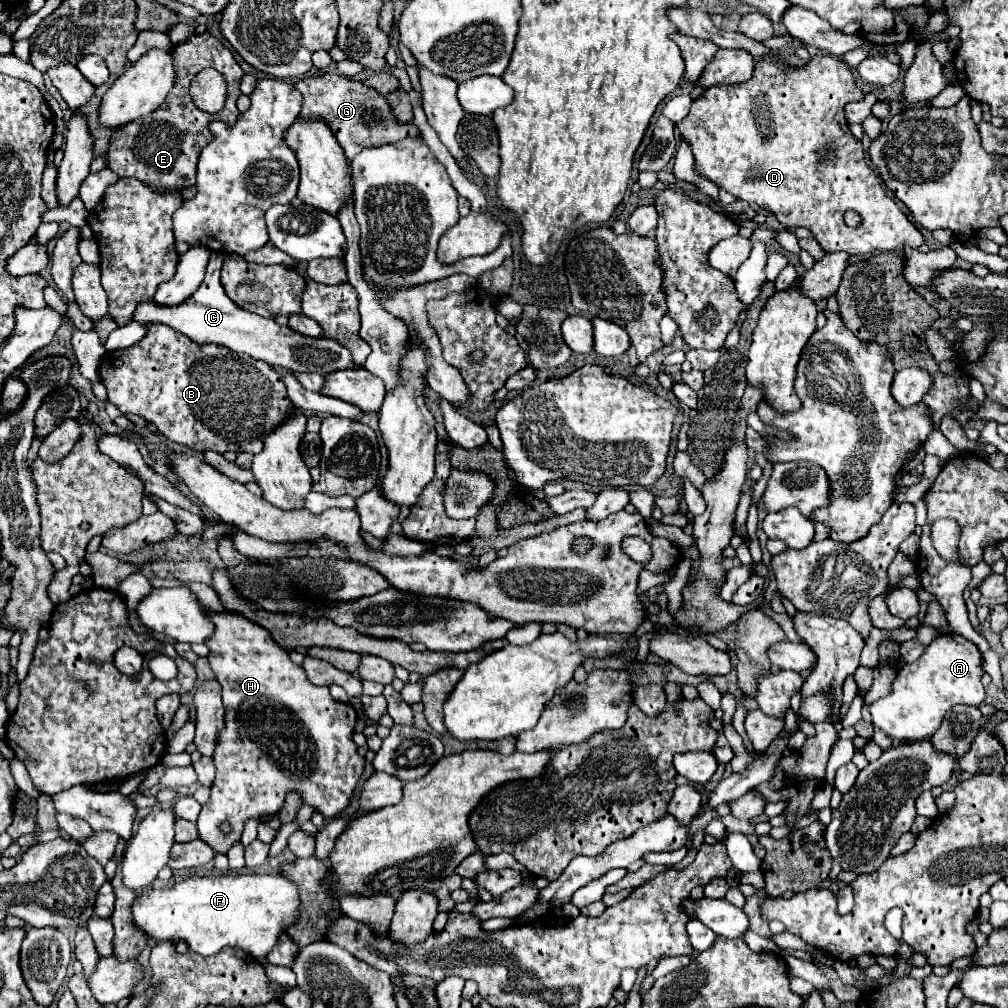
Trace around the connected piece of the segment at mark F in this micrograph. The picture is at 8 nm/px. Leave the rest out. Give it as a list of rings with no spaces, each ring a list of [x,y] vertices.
[[[208,875],[192,877],[176,885],[162,885],[150,891],[144,891],[132,903],[132,921],[148,937],[160,941],[184,941],[192,951],[200,955],[214,955],[222,947],[240,947],[252,957],[264,957],[278,941],[280,933],[286,933],[286,927],[296,921],[300,909],[298,889],[282,875]]]

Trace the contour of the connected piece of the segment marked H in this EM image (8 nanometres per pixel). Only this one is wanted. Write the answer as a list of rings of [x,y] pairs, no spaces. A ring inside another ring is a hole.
[[[206,611],[214,623],[214,633],[206,641],[210,653],[208,663],[222,685],[222,701],[226,707],[226,729],[216,745],[214,765],[216,779],[212,783],[210,801],[202,805],[198,815],[198,833],[216,853],[226,853],[242,835],[246,819],[258,819],[262,813],[278,813],[282,809],[288,791],[298,791],[304,803],[316,807],[324,817],[332,819],[346,809],[350,795],[364,771],[364,757],[358,757],[352,741],[358,713],[350,703],[334,701],[328,687],[316,687],[306,679],[300,665],[292,663],[288,653],[276,645],[276,641],[260,625],[244,619],[244,615],[230,611]],[[222,823],[230,823],[230,831],[224,833]]]

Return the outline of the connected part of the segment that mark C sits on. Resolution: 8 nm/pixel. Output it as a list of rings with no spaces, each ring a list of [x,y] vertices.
[[[212,251],[206,277],[200,285],[200,289],[184,303],[174,309],[164,309],[156,303],[140,303],[134,319],[144,321],[144,323],[164,323],[170,325],[172,329],[184,333],[196,343],[216,343],[224,345],[236,353],[246,353],[256,359],[262,359],[274,367],[288,369],[292,373],[320,373],[328,375],[332,371],[354,371],[360,369],[360,365],[354,363],[352,353],[336,339],[326,339],[326,337],[306,337],[290,329],[288,325],[278,325],[272,319],[264,319],[256,313],[244,313],[244,309],[236,307],[228,295],[224,293],[220,285],[220,273],[224,261],[223,253]]]

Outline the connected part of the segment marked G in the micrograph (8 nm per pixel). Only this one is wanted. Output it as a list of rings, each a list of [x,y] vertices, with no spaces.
[[[308,75],[296,83],[296,89],[302,93],[302,117],[322,117],[334,131],[340,147],[344,149],[348,161],[352,161],[364,147],[382,147],[386,143],[396,143],[404,137],[420,135],[414,123],[398,125],[392,117],[390,105],[374,89],[368,89],[362,81],[350,81],[338,75]]]

